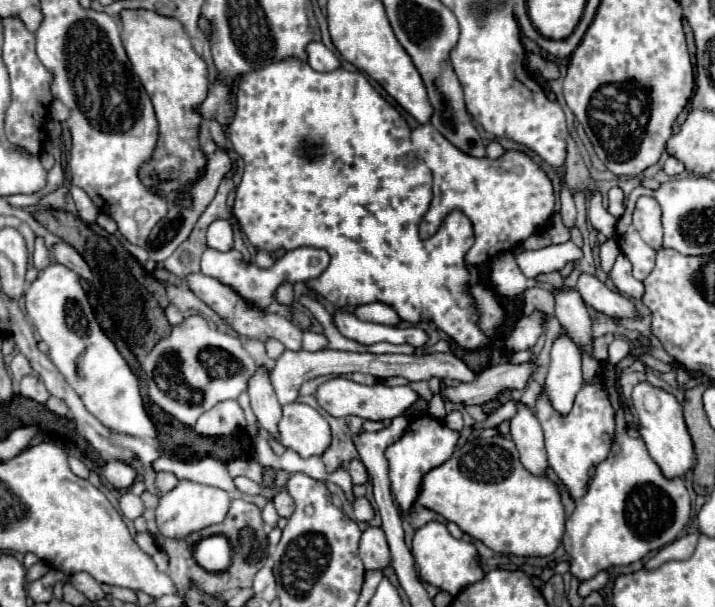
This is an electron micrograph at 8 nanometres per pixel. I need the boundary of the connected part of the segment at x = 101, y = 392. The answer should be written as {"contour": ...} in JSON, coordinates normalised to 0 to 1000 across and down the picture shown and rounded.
{"contour":[[[73,435],[36,474],[34,507],[53,550],[70,573],[70,593],[87,613],[101,643],[112,652],[120,675],[134,685],[151,708],[221,728],[215,695],[201,675],[193,623],[185,616],[159,563],[140,544],[112,458],[95,438]]]}

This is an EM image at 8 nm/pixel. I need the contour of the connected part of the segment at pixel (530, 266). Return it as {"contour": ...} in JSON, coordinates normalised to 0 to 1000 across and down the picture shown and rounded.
{"contour":[[[794,395],[789,402],[764,405],[747,415],[733,412],[722,422],[722,432],[738,458],[750,458],[752,451],[761,451],[761,448],[786,445],[794,432],[806,432],[811,425],[814,425],[814,412],[800,395]]]}

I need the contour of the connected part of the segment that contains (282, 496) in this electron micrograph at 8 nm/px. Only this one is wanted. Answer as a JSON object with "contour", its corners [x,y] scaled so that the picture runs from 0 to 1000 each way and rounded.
{"contour":[[[392,807],[386,817],[383,817],[383,834],[389,840],[389,847],[394,853],[406,853],[408,843],[411,843],[411,824],[406,820],[406,814],[400,807]]]}

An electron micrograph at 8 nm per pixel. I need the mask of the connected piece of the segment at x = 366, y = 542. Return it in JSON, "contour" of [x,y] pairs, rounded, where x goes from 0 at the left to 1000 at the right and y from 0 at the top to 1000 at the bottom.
{"contour":[[[517,867],[506,876],[503,919],[506,919],[512,936],[529,936],[529,939],[537,939],[548,926],[545,903],[543,903],[543,893],[540,893],[534,870]]]}

